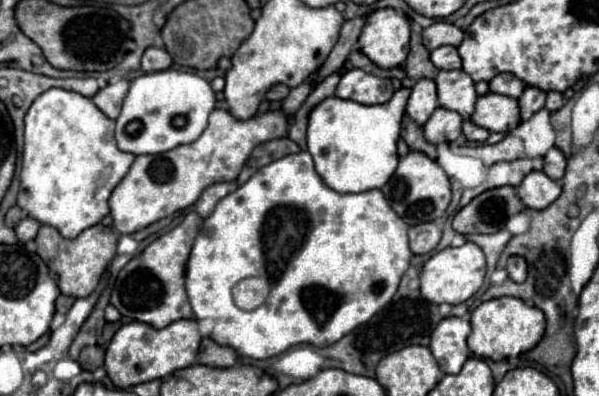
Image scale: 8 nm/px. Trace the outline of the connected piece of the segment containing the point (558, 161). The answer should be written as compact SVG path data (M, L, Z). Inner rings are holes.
M558 148L548 150L548 154L544 156L544 174L552 180L560 180L564 176L566 170L566 158Z

